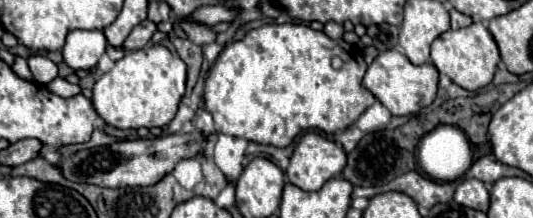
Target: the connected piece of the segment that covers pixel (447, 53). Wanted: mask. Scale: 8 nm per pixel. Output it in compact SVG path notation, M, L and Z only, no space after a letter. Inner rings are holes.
M471 23L469 27L463 27L457 31L449 29L441 33L431 45L431 61L439 73L447 75L459 87L477 91L491 83L497 63L499 63L499 49L493 35L483 23Z

